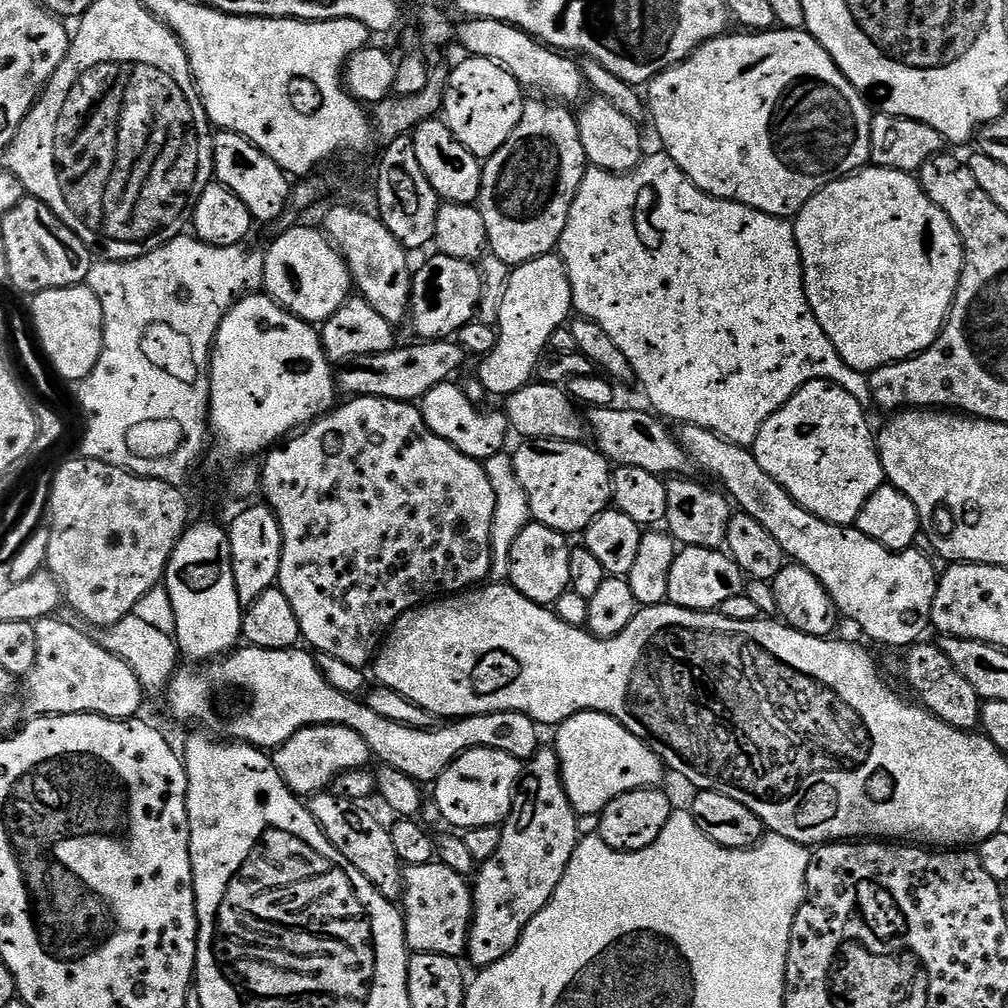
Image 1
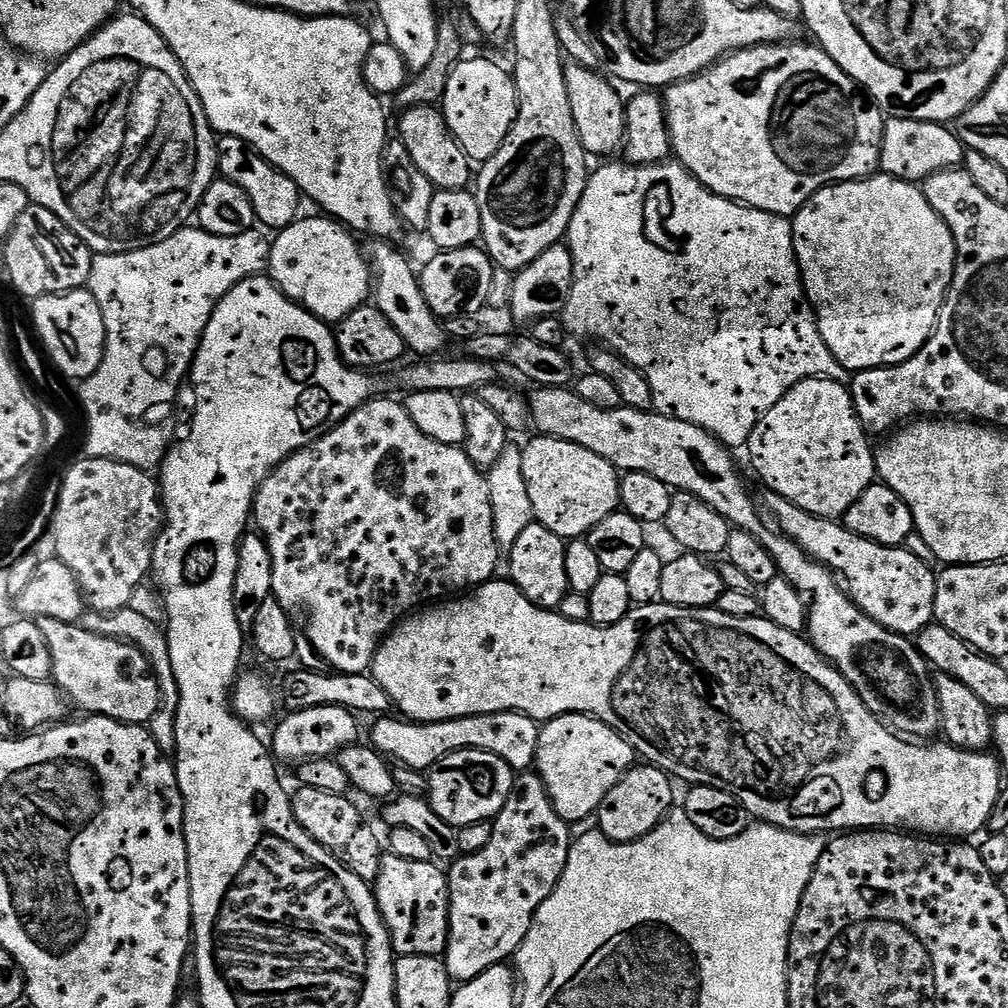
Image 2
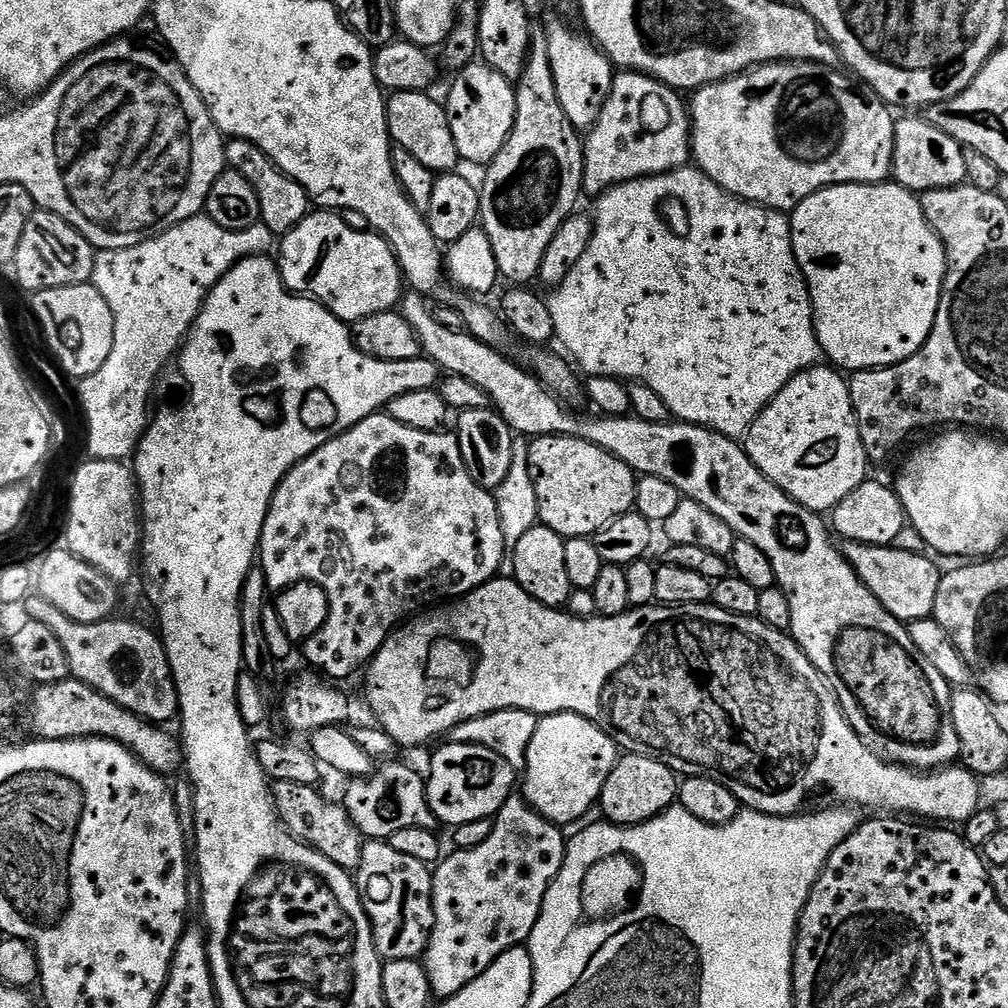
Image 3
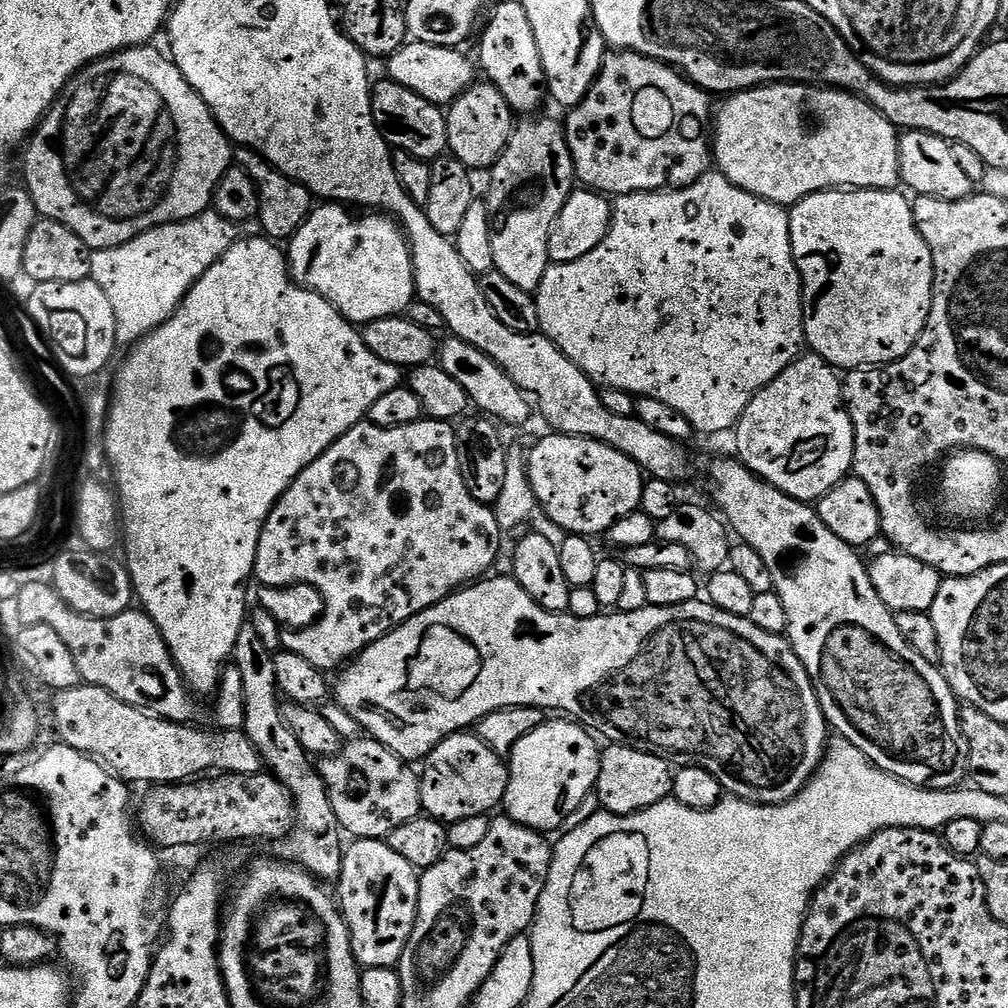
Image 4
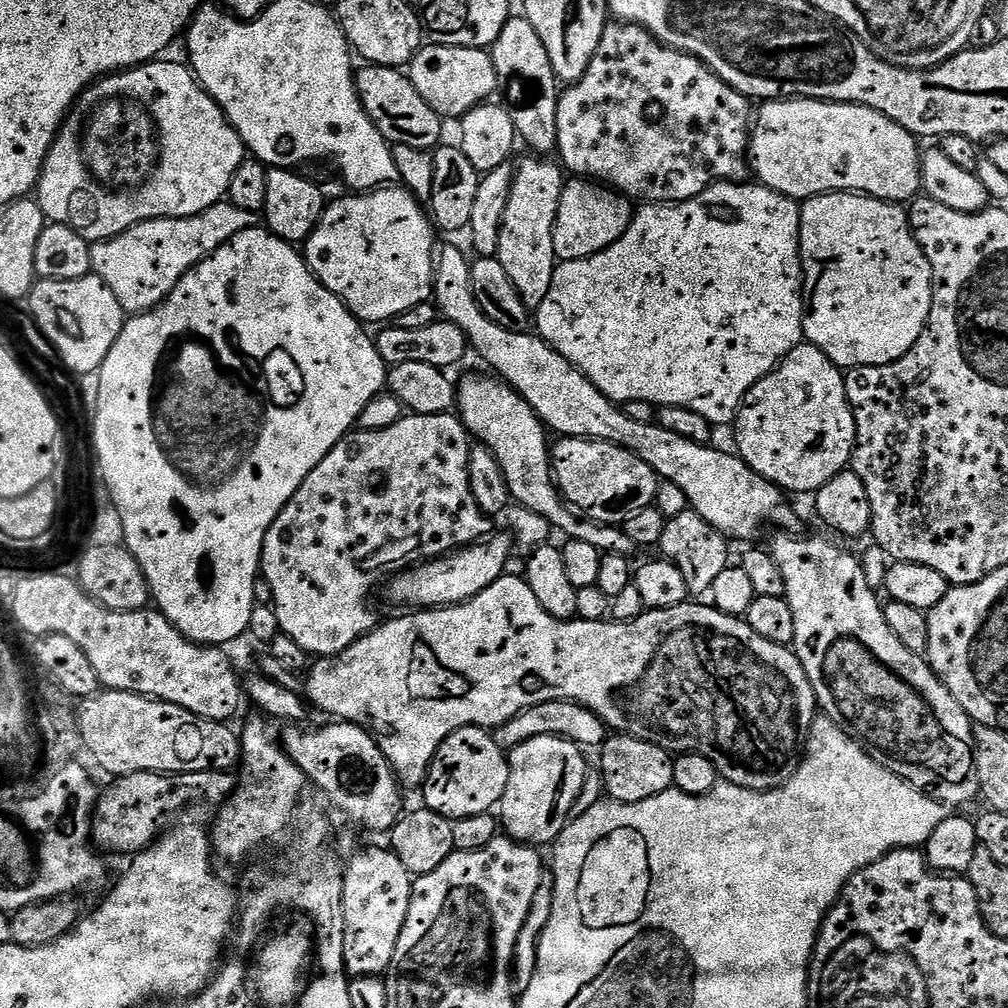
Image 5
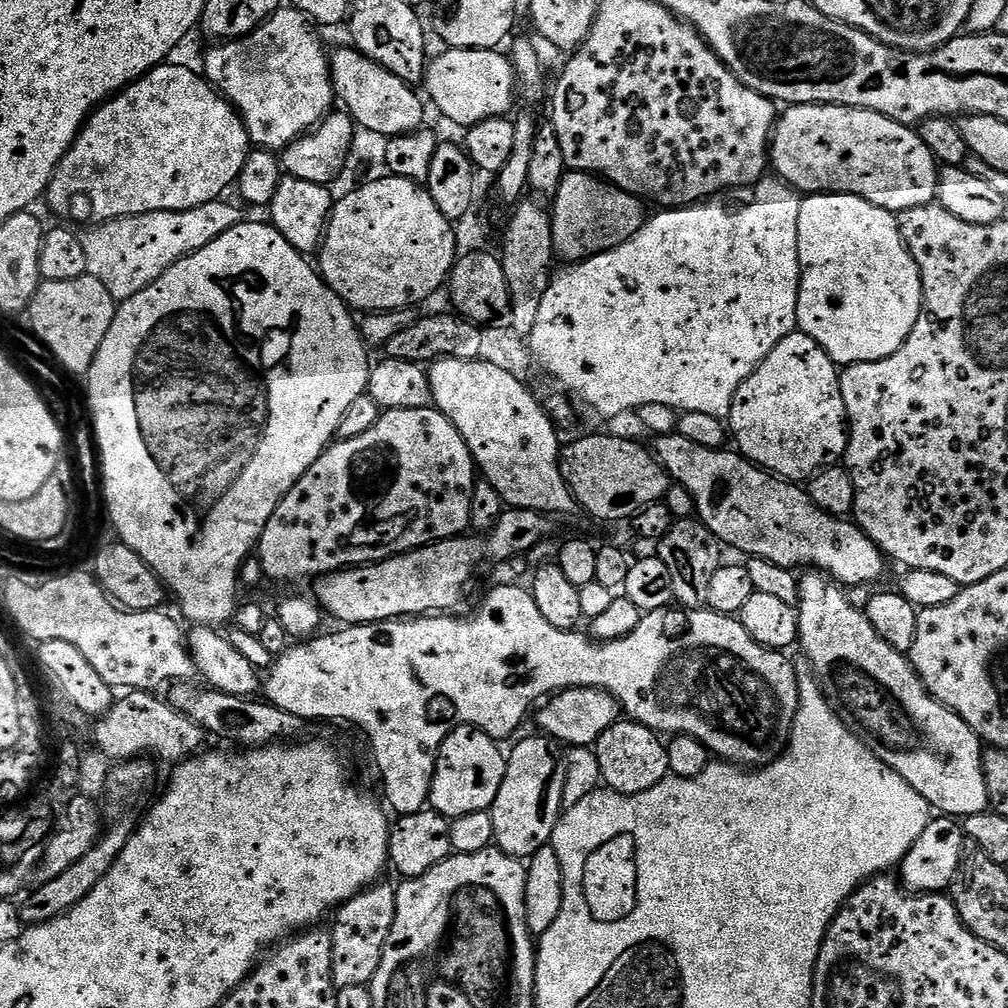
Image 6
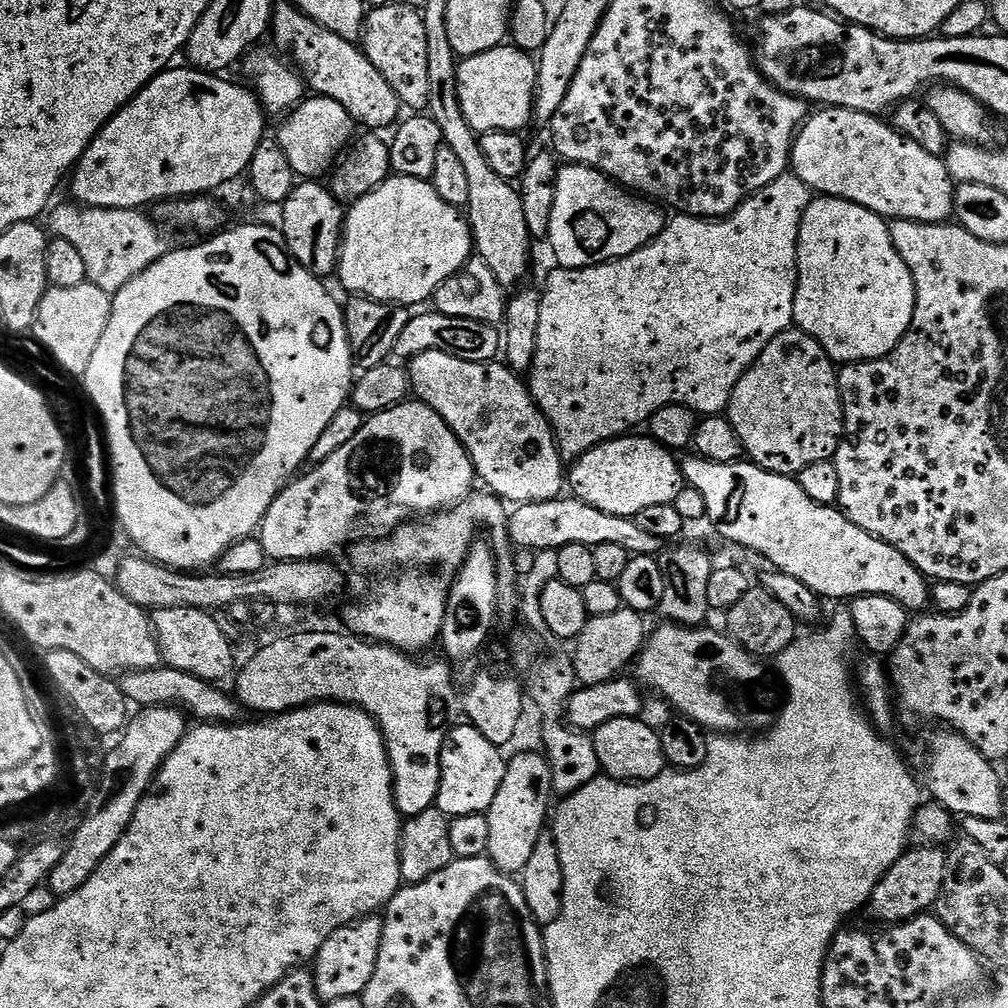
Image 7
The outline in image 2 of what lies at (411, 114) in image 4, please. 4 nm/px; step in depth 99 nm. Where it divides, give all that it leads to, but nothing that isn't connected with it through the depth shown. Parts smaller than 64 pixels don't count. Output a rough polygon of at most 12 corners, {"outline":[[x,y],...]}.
{"outline":[[436,106],[401,116],[398,140],[437,189],[467,189],[468,155]]}

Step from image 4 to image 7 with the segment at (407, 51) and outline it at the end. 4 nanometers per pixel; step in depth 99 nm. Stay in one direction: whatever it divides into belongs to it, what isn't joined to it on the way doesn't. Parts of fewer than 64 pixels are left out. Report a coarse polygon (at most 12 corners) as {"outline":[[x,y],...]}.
{"outline":[[515,46],[463,57],[458,102],[477,134],[532,120],[537,61]]}

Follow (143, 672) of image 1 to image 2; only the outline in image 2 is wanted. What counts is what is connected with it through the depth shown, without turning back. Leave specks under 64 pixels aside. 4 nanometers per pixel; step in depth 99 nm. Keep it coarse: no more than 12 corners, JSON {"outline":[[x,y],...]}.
{"outline":[[128,607],[87,609],[80,628],[143,650],[159,682],[148,729],[175,759],[180,695],[167,631]]}

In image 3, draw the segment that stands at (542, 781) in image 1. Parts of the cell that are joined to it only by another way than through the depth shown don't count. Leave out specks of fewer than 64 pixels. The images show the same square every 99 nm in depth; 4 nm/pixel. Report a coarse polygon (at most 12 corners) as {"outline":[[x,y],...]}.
{"outline":[[523,795],[435,865],[422,957],[458,994],[527,941],[562,866]]}

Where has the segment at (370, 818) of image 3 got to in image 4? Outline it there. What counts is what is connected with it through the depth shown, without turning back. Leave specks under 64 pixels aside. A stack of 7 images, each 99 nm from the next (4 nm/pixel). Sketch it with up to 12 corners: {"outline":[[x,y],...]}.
{"outline":[[369,736],[318,771],[341,829],[385,839],[422,812],[419,775]]}

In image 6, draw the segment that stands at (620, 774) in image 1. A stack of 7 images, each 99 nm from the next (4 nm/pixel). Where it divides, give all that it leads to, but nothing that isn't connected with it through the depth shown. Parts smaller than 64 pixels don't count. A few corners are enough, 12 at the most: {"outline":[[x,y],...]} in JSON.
{"outline":[[544,734],[513,745],[490,809],[494,844],[552,843],[567,762]]}

